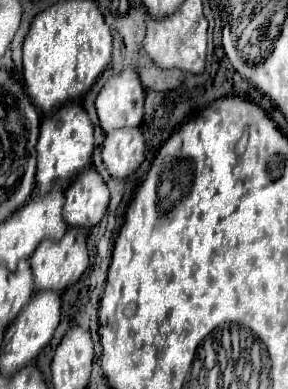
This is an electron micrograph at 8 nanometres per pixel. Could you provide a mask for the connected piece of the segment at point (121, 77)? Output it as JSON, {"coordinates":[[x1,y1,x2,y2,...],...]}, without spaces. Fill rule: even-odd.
{"coordinates":[[124,68,110,76,96,98,98,120,104,132,138,126,142,122,146,90,134,68]]}

